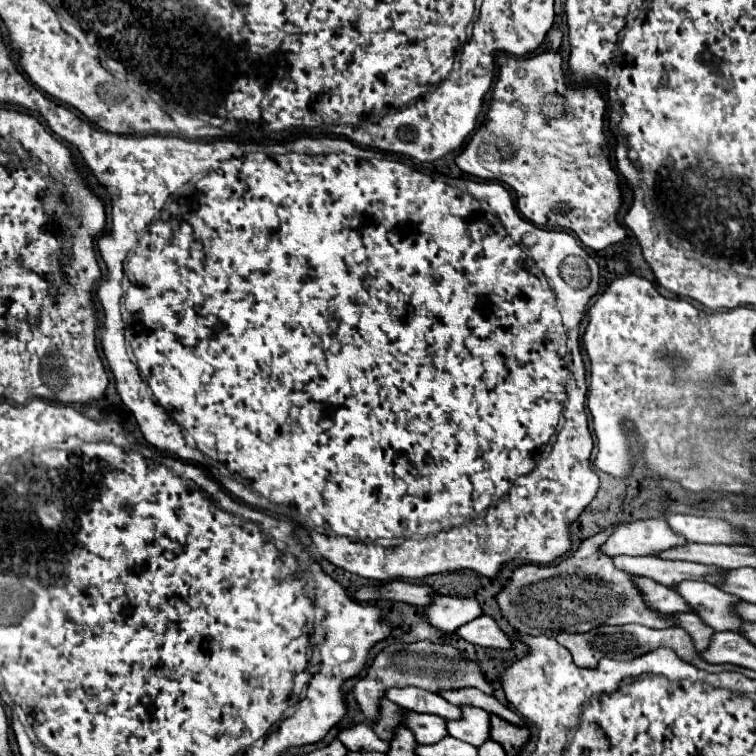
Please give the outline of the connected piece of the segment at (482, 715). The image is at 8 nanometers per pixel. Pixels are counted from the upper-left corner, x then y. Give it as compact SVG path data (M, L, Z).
M462 707L462 719L448 721L448 733L474 747L490 739L490 715L478 707Z

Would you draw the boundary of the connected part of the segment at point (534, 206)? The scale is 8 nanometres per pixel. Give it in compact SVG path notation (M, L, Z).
M498 51L496 63L500 75L488 105L486 125L472 135L464 151L456 157L456 165L468 175L506 183L516 193L518 211L538 227L572 231L594 251L622 243L626 231L616 219L622 205L622 191L618 173L608 159L608 139L604 135L606 101L602 93L596 87L568 87L560 51L544 51L534 57L512 57Z

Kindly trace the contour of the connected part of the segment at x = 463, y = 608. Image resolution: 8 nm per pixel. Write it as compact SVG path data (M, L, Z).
M434 595L434 601L426 611L428 621L446 633L454 633L460 625L482 615L482 607L474 597Z

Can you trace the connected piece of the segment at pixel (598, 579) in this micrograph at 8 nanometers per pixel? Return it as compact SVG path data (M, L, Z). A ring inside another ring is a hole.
M614 527L582 541L582 545L558 565L522 565L512 573L510 585L498 593L502 615L522 635L548 635L554 637L562 629L566 633L586 633L600 625L640 623L654 629L676 625L674 617L664 617L650 609L640 595L634 575L614 567L612 557L600 551L602 543Z

